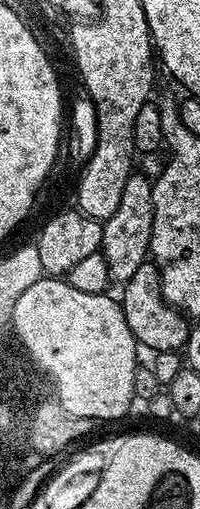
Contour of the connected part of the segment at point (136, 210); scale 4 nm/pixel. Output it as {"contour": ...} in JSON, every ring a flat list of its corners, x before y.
{"contour":[[140,172,131,173,124,184,124,191,115,213,103,221,100,251,108,262,111,281,115,283,125,284,129,281,132,275,136,274,139,266,149,257,152,232,152,188,153,183,147,175]]}

